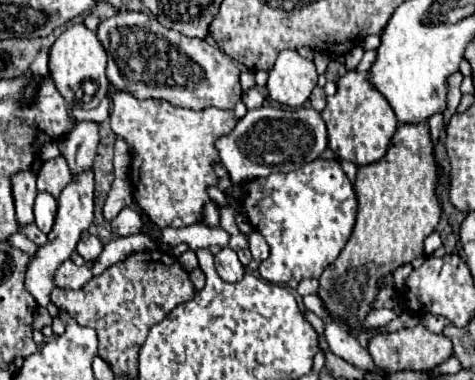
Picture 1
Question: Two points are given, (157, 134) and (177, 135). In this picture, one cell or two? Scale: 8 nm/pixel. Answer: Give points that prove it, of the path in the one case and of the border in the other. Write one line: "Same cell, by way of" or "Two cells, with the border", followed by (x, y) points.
Same cell, by way of (168, 134)

